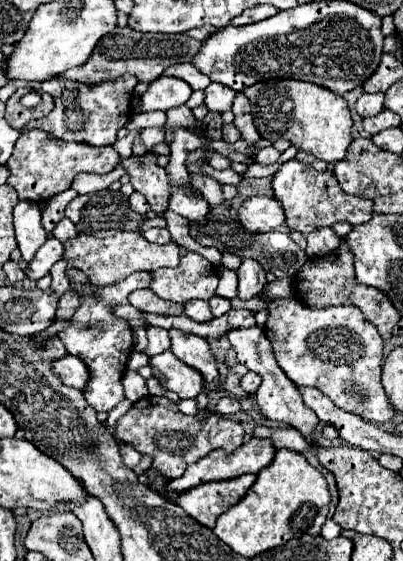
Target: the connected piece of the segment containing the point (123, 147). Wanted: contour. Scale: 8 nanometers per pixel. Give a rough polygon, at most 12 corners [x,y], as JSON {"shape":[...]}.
{"shape":[[138,130],[114,144],[122,160],[132,156],[132,142]]}

